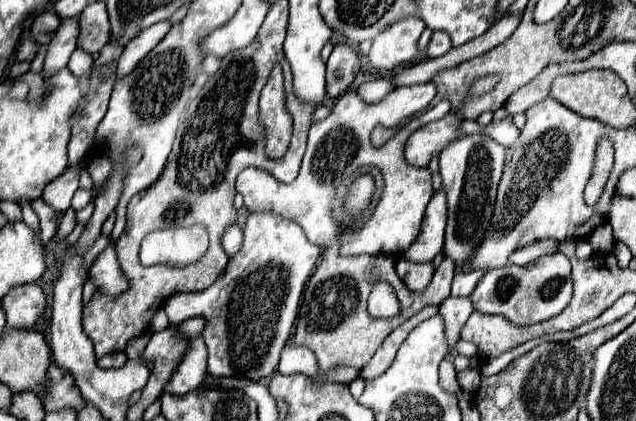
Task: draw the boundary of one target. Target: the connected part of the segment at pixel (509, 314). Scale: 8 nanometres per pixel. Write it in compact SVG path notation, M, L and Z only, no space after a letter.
M563 253L541 257L529 267L505 265L487 271L477 289L471 293L473 307L481 313L493 313L507 317L513 325L533 325L559 315L571 301L571 261Z

